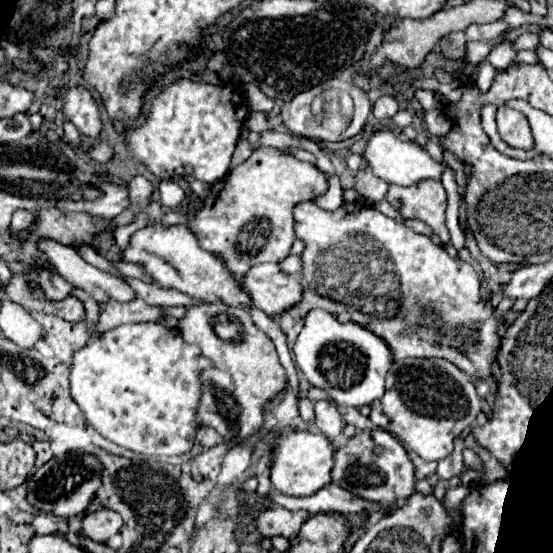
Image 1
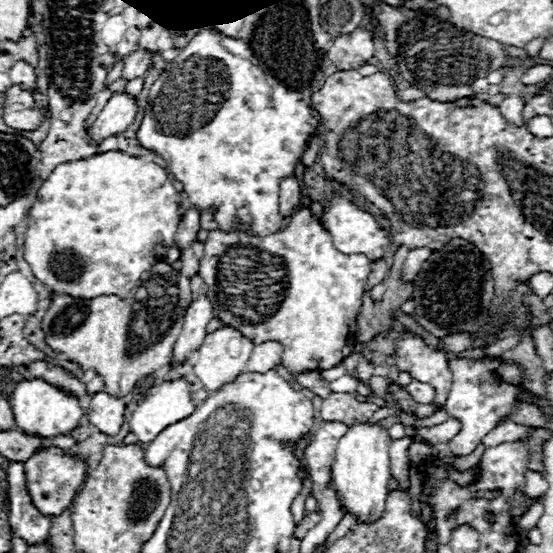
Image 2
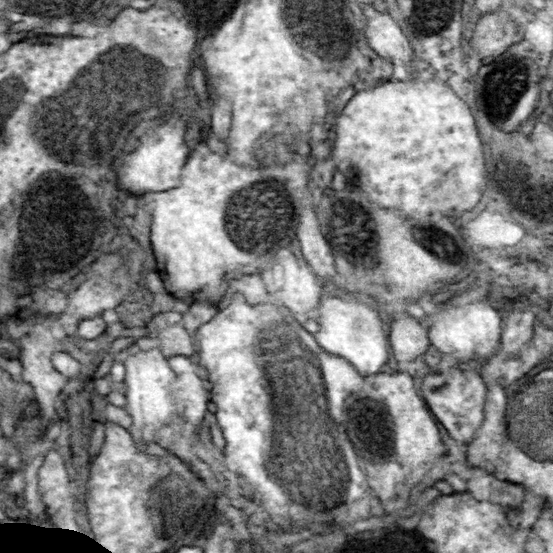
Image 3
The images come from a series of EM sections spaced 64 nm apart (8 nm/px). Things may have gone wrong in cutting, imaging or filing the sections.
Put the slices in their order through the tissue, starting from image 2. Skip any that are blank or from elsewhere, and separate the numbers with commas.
2, 3, 1

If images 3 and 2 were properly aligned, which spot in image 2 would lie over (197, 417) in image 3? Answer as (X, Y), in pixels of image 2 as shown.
(318, 483)

